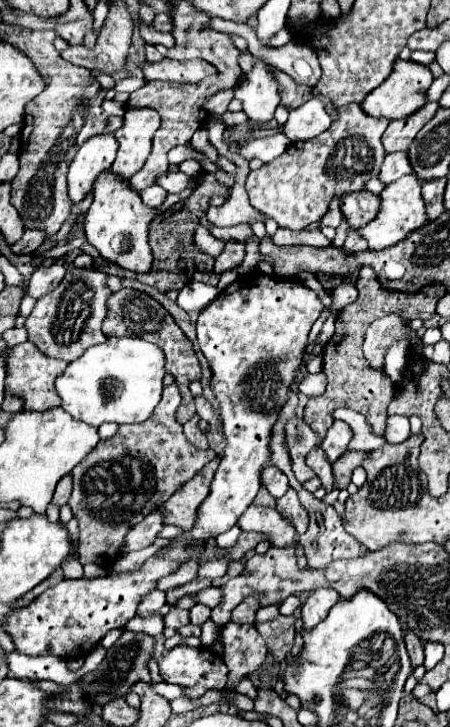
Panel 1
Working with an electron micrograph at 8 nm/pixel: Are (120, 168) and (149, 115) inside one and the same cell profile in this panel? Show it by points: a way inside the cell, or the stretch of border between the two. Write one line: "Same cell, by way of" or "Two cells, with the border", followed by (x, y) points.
Same cell, by way of (131, 163), (134, 131)

